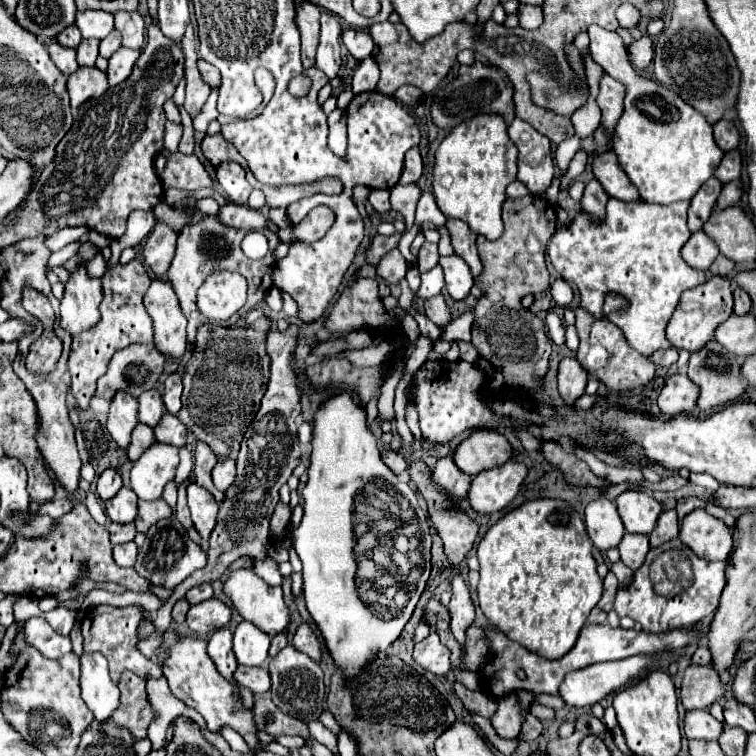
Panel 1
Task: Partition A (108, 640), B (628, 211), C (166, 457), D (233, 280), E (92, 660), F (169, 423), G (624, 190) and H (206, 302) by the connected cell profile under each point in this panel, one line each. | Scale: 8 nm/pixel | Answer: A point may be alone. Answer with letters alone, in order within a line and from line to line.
A
B
C
D H
E
F
G

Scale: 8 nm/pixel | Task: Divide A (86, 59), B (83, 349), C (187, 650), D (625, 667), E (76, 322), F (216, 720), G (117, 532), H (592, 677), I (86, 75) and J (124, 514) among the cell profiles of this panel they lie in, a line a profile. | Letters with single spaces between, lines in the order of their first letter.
A
B
C F
D H
E
G
I
J

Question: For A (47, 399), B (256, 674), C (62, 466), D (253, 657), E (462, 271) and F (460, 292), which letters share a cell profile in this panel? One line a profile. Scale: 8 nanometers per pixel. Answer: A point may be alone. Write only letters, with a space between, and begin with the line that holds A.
A C
B
D
E F

